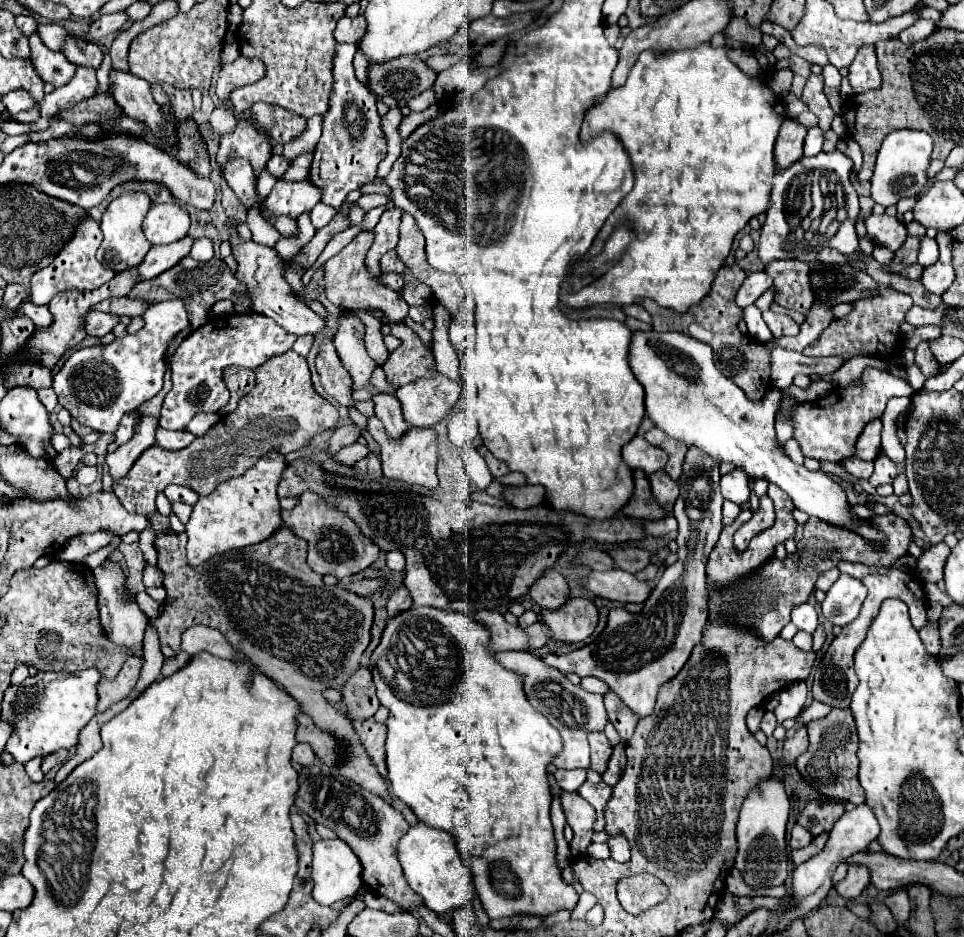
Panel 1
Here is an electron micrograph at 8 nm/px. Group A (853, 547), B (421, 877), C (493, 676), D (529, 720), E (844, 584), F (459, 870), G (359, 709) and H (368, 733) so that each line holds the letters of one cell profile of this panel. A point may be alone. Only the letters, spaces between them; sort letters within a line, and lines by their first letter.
A
B F
C D
E
G
H

